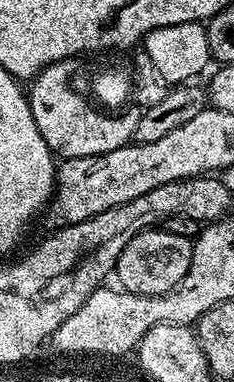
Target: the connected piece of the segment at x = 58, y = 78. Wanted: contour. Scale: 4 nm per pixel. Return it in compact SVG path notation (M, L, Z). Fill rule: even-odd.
M63 60L45 66L35 75L29 84L29 99L33 122L37 122L41 138L45 138L52 153L63 160L109 154L109 150L117 150L132 143L135 140L137 122L141 122L143 117L143 109L134 106L117 110L112 116L99 116L99 112L91 112L91 108L87 108L87 104L83 104L79 96L71 96L71 92L67 92Z

